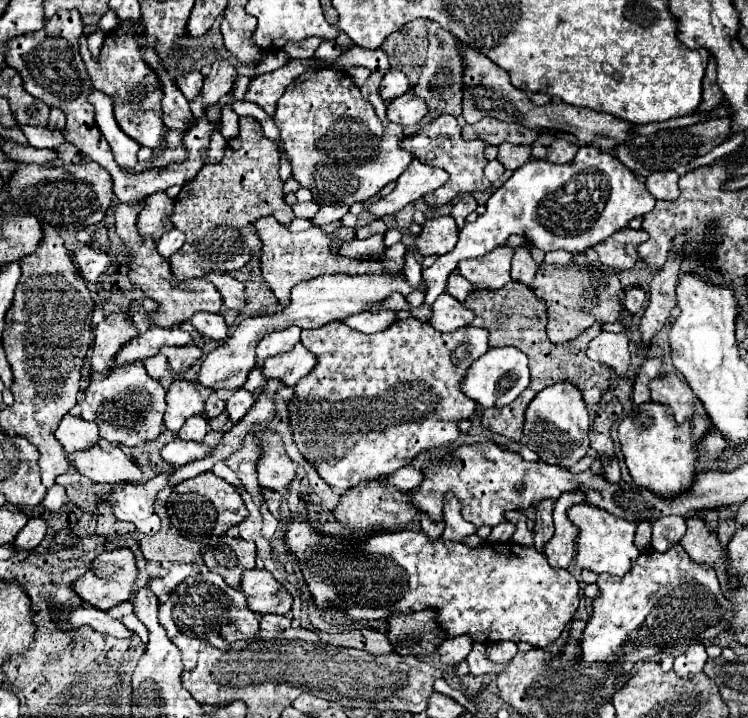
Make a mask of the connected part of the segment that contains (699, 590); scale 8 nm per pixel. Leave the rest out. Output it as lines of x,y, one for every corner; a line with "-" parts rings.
680,544
668,552
642,552
632,570
618,578
600,574
600,594
592,600
592,614
582,636
582,662
602,662
614,676
616,686
626,686
630,670
642,658
650,658
666,648
688,646
710,640
728,628
732,604
722,596
716,572
708,564
696,564

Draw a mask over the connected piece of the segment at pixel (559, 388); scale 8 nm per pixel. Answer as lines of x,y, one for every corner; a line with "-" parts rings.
556,382
538,392
536,398
530,402
526,410
522,440
530,450
534,450
540,456
542,462
570,468
580,458
584,458
590,448
588,430
590,430
590,418
580,390
568,382

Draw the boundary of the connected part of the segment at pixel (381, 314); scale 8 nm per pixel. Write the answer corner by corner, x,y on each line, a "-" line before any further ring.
376,310
376,312
360,312
360,314
354,314
350,318
346,318
344,322
360,332
366,332
366,334
374,334
374,332
382,332
384,328
390,328
390,324
396,320
396,314
398,310

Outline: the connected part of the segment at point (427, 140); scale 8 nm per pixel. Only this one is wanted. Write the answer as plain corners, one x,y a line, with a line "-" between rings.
442,114
440,118
428,122
424,128
420,128
416,134
408,136
402,140
402,148
412,152
414,158
418,158
422,164
428,164
428,166
436,166
436,168
442,168
450,174
450,180
440,186
438,190
426,194
424,198
424,204
432,210
452,202
456,196
460,194
472,194
472,192
484,192
492,186
490,180
486,180
484,176
484,166
488,164
488,160
484,158
484,148
486,144
482,140
472,140
472,142
464,142
462,136
460,136
460,126
456,122
454,116
450,114

